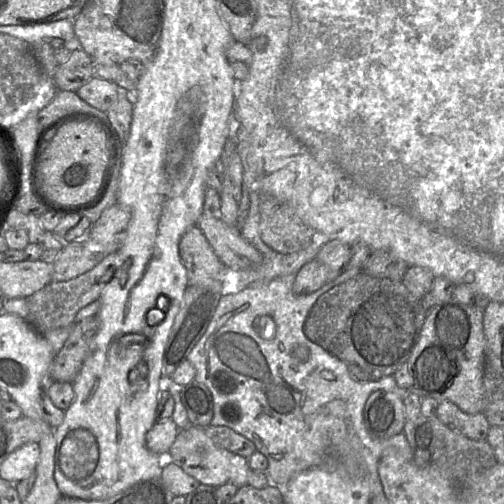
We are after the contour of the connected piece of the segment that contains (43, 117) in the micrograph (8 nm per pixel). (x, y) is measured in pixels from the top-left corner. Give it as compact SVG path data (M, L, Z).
M58 90L53 100L37 113L41 127L49 127L68 120L85 117L94 118L111 129L115 136L119 149L119 158L122 162L122 147L115 129L108 120L107 113L90 106L76 92Z

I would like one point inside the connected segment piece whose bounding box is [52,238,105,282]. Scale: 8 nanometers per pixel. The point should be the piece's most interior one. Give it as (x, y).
(74, 259)

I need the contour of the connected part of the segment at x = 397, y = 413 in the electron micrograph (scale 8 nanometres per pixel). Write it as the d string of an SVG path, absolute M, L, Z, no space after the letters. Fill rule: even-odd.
M377 390L364 406L364 424L373 440L385 441L403 432L405 425L403 401L394 393Z

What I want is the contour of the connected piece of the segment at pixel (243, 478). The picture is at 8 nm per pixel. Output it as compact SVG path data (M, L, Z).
M193 425L179 430L164 460L165 462L170 461L175 463L200 484L215 488L227 483L233 484L237 488L248 484L250 467L247 459L217 447L206 435L203 428Z

